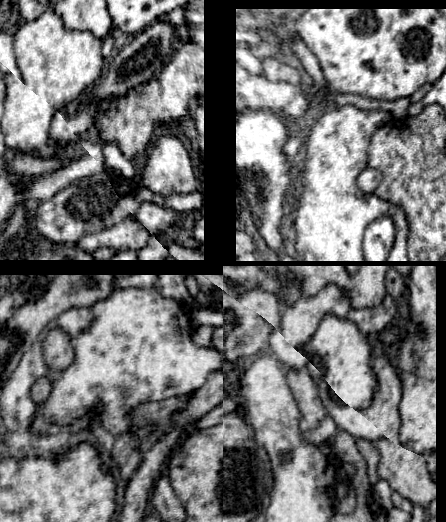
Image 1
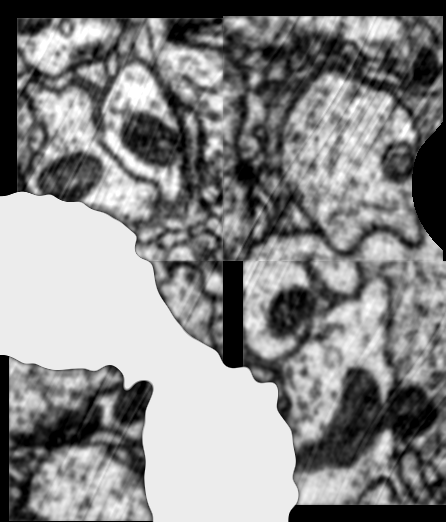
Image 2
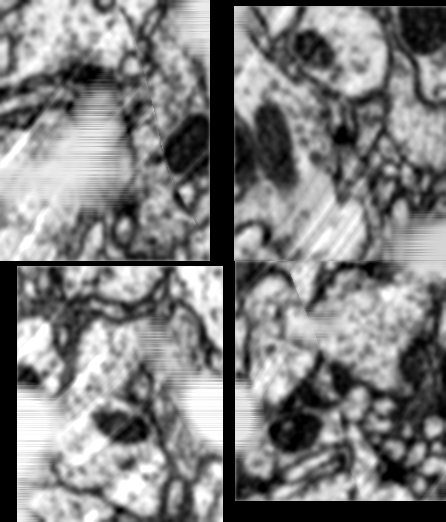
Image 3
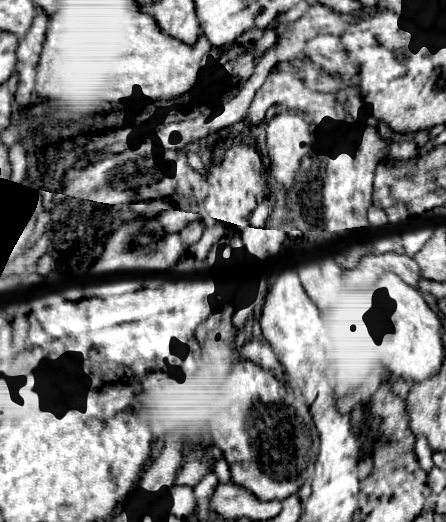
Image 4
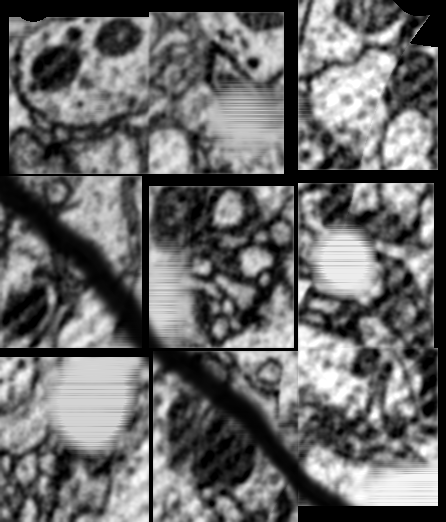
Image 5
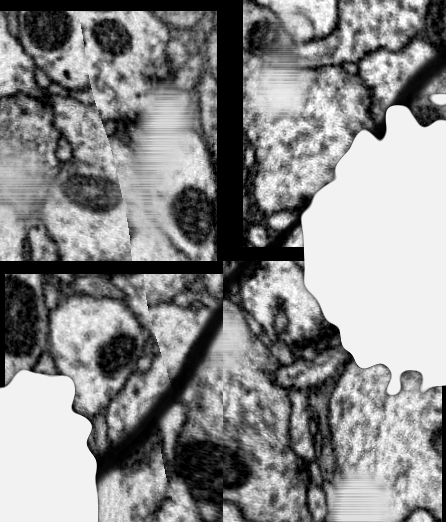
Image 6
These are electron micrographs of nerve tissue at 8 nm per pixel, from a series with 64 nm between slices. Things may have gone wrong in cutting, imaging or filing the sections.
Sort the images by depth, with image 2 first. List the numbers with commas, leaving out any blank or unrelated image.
2, 6, 3, 5, 1, 4

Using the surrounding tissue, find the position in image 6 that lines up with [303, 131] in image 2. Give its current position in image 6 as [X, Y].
[345, 412]

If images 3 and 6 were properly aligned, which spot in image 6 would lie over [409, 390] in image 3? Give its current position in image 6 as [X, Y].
[268, 199]

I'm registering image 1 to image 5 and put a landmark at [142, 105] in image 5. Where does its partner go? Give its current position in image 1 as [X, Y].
[324, 89]

